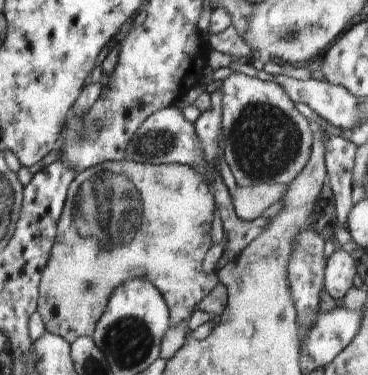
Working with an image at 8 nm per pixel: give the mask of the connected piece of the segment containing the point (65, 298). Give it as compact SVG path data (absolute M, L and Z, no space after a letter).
M108 160L102 164L76 174L75 179L70 183L67 199L64 208L57 222L57 231L54 244L51 248L49 259L43 268L39 284L39 299L37 300L36 311L42 317L45 330L60 335L65 341L74 342L78 336L93 336L95 326L100 320L104 309L107 307L112 293L121 284L130 279L146 279L150 281L161 292L166 304L170 307L170 318L175 325L189 321L196 305L216 286L217 278L215 272L205 273L202 269L204 255L211 247L211 224L216 208L216 200L213 198L213 191L202 178L201 174L188 165L178 163L144 164L133 160Z

